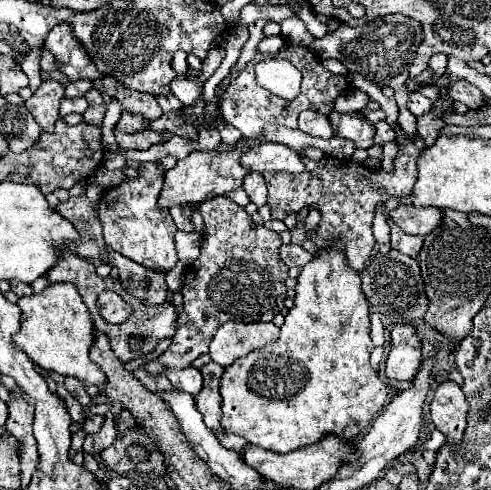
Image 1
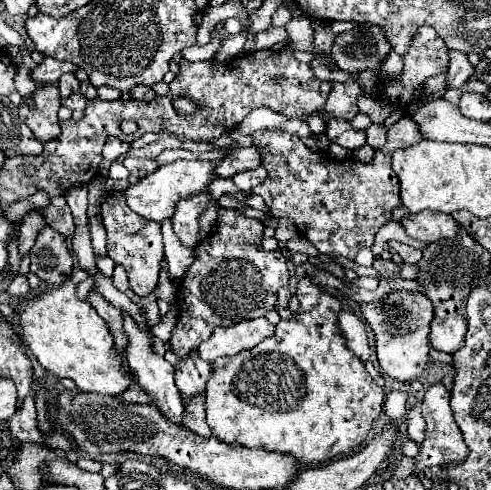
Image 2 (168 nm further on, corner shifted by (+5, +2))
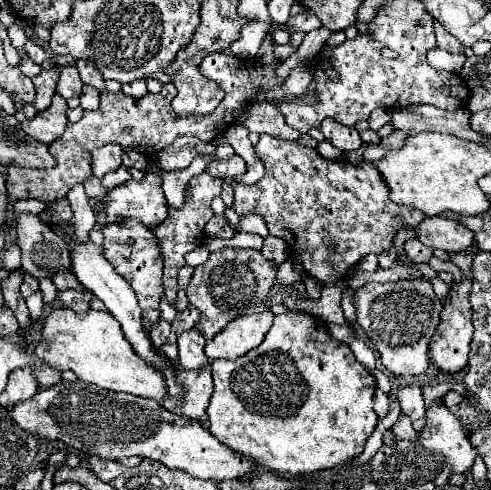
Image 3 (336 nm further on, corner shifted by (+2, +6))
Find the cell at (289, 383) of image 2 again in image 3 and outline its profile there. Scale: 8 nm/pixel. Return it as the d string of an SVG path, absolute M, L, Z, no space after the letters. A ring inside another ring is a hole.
M289 310L285 314L275 316L275 322L271 326L271 330L267 332L265 340L261 342L261 346L253 348L249 354L243 354L237 360L213 360L211 362L211 370L213 370L213 382L215 382L215 390L211 396L211 402L207 406L207 418L209 418L209 432L223 442L225 446L229 446L231 450L235 450L237 454L249 456L253 458L253 462L267 466L271 470L277 472L289 472L289 474L309 474L309 472L317 472L323 468L333 468L341 462L349 462L355 456L359 456L365 448L367 438L371 436L371 432L375 430L379 416L373 410L373 394L375 394L375 378L371 376L371 372L357 362L357 358L353 356L351 348L347 344L337 342L333 336L329 336L327 326L323 322L319 322L315 316L311 316L309 312L299 312L299 310Z

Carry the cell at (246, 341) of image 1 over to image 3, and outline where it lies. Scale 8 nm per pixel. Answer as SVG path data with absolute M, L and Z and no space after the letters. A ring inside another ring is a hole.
M271 310L231 320L215 338L211 338L205 344L205 354L211 360L215 358L237 360L239 356L247 354L249 350L257 348L263 342L271 324L273 324Z

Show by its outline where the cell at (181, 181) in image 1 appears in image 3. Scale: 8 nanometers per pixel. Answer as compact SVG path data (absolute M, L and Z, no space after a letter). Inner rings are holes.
M145 172L141 182L133 178L117 188L109 190L107 200L107 224L119 222L119 218L135 218L149 228L161 224L167 214L169 206L165 200L165 192L161 188L163 178L155 172Z

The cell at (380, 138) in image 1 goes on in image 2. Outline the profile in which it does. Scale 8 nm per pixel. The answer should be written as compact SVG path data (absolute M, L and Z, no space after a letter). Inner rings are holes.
M372 124L370 128L366 128L366 144L370 144L372 148L382 148L386 144L386 128L380 124Z

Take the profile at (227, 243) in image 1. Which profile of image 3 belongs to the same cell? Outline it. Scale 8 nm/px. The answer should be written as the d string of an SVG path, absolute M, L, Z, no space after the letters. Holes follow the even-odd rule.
M223 248L209 254L209 260L195 268L191 284L187 286L189 304L201 312L195 330L201 330L201 334L205 334L205 338L211 340L237 314L259 302L265 302L275 282L277 282L277 266L273 260L267 260L259 250Z

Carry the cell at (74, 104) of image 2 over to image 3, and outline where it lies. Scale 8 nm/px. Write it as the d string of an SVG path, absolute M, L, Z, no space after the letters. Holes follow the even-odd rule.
M83 86L79 98L83 110L95 110L99 106L99 90L95 90L93 86Z

